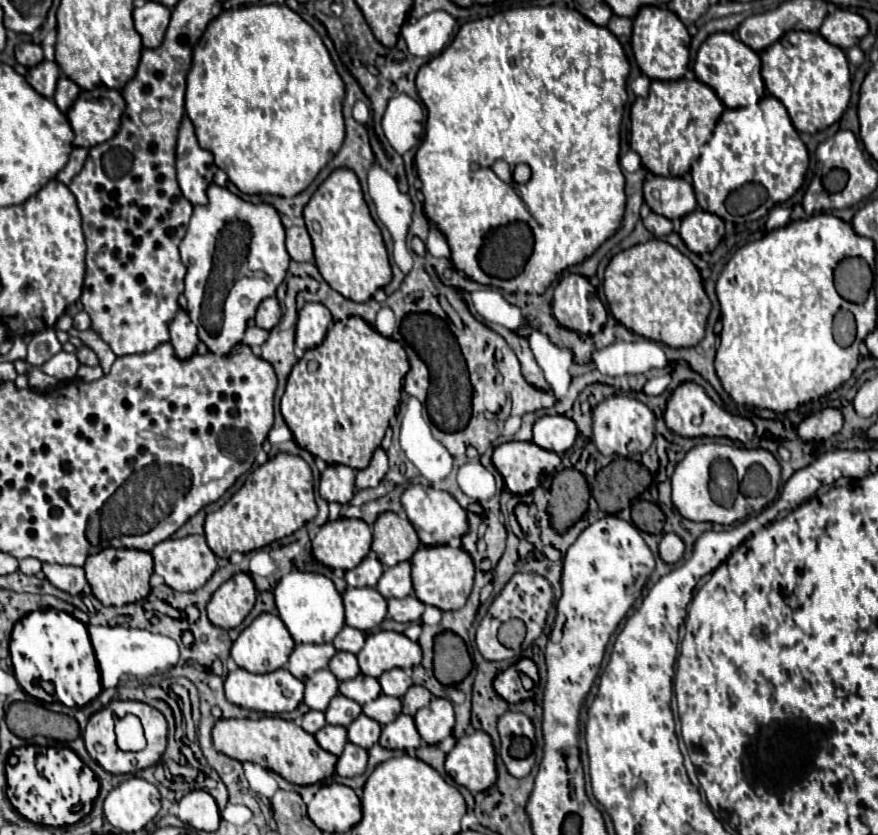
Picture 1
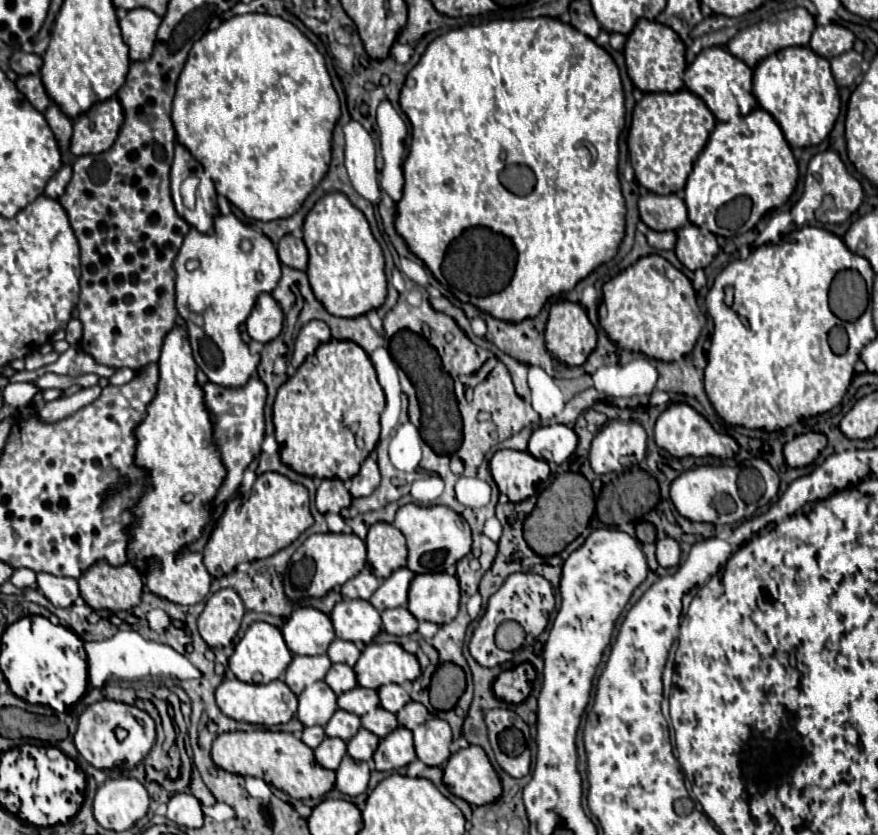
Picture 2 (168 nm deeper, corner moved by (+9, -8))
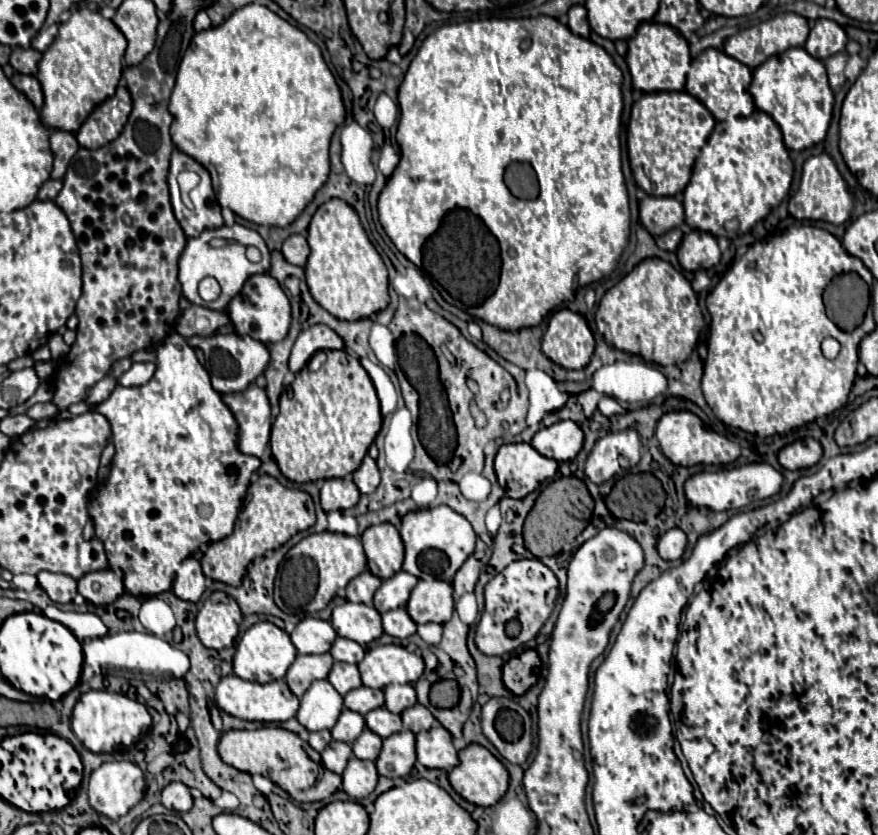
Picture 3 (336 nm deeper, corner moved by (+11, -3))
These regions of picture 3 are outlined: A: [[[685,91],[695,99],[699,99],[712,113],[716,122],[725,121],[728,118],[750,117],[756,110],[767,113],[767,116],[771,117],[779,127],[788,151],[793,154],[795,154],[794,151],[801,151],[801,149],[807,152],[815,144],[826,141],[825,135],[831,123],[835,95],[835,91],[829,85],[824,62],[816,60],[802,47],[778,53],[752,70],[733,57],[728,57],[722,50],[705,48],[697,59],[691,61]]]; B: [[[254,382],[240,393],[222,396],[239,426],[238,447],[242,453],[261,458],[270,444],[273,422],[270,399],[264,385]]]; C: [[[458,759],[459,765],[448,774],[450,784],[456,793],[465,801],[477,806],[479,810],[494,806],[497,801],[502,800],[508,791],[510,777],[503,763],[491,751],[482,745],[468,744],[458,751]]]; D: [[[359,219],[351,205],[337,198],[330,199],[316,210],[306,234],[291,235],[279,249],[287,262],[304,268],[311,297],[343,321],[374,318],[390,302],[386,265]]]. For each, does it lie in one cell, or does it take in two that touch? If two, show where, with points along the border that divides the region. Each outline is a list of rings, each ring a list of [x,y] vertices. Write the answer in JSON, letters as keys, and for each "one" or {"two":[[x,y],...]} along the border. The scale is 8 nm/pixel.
{"A":{"two":[[752,70],[747,92],[756,109]]},"B":"one","C":"one","D":{"two":[[306,234],[305,238],[309,253],[303,265],[304,267]]}}

